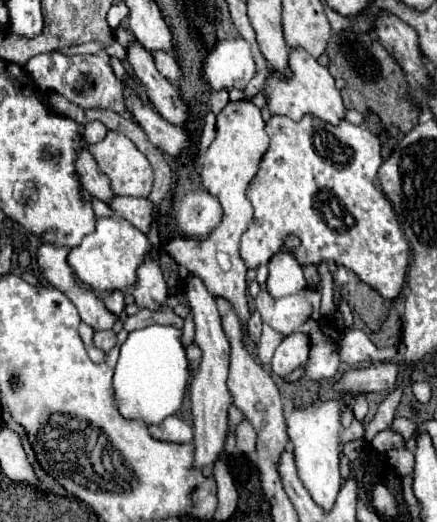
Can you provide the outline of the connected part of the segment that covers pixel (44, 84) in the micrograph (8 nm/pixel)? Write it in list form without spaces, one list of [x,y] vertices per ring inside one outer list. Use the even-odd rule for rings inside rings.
[[[50,51],[42,55],[34,55],[24,69],[28,69],[28,75],[34,79],[34,83],[42,89],[54,89],[62,97],[66,97],[70,103],[78,107],[100,107],[100,109],[110,109],[120,113],[126,119],[132,119],[130,113],[126,113],[124,101],[122,101],[122,81],[116,79],[110,63],[102,55],[64,55],[60,51]]]

